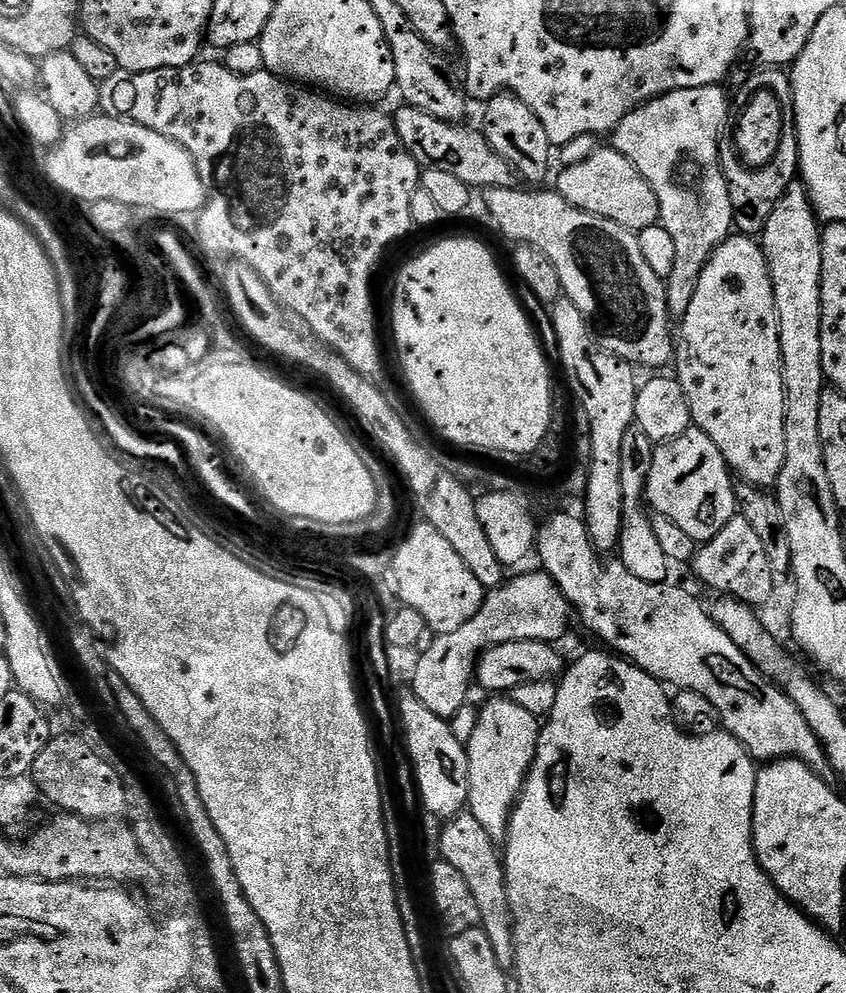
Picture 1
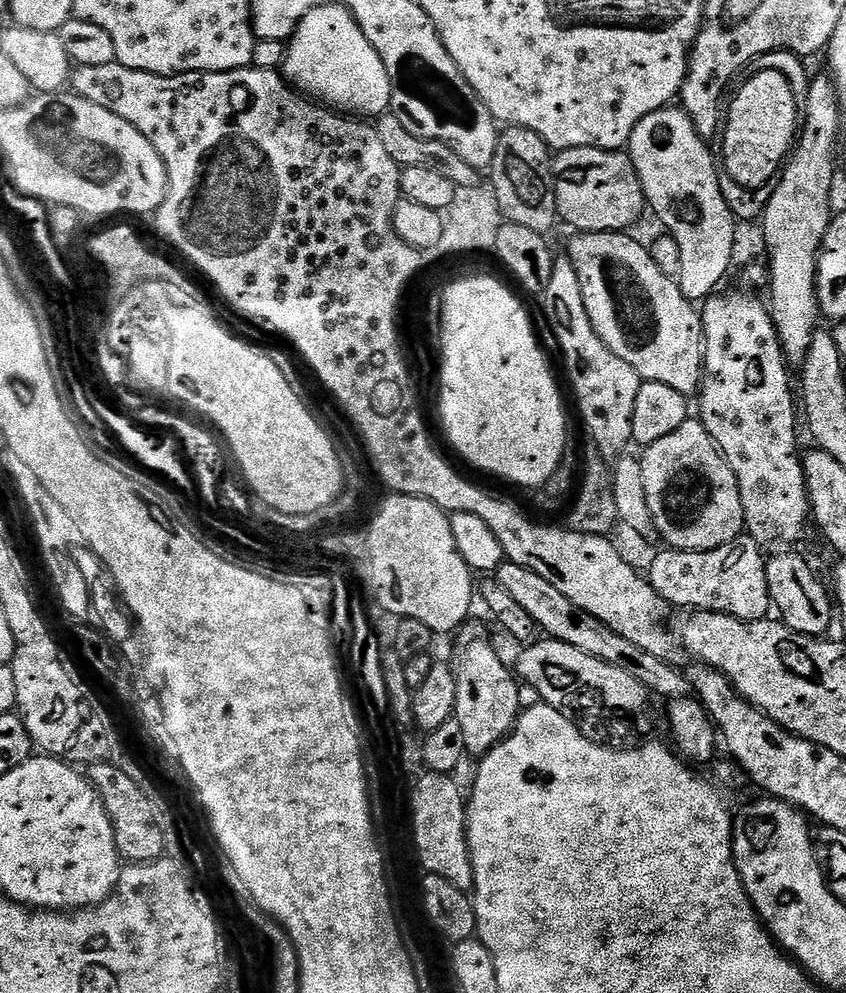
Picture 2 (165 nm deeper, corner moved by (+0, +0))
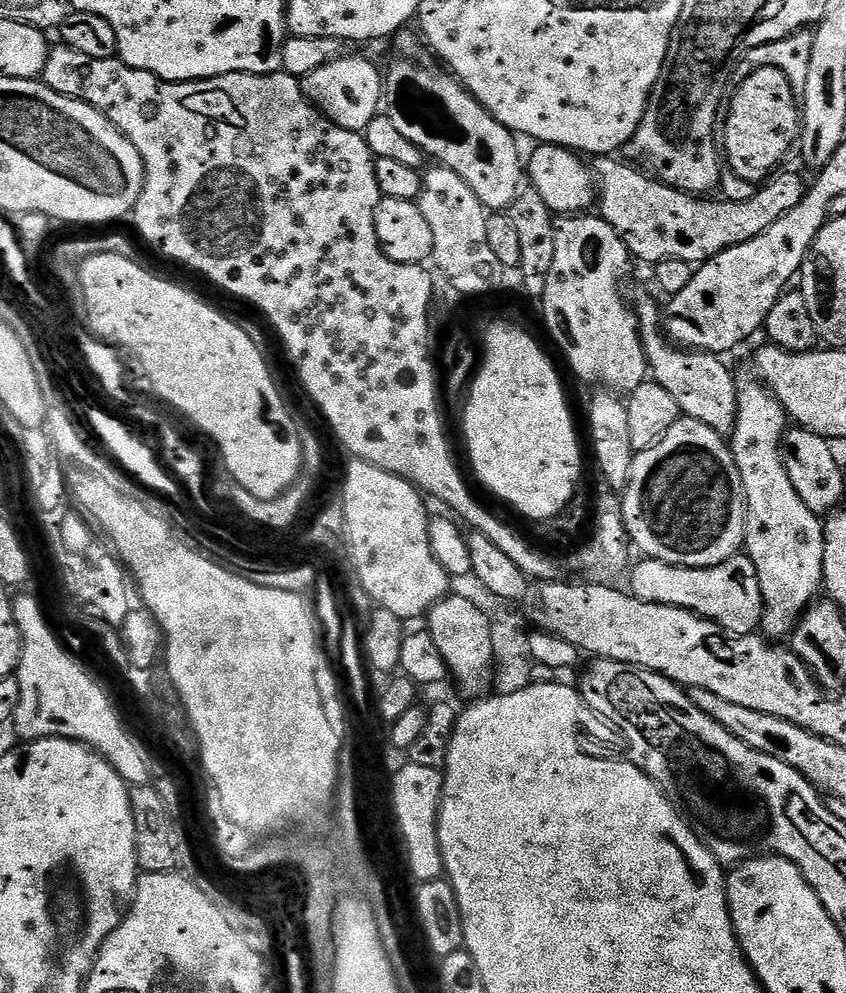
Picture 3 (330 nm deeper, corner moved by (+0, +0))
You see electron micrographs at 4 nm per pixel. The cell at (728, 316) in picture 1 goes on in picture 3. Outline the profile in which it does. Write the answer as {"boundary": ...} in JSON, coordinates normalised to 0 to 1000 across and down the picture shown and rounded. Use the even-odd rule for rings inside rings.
{"boundary":[[[892,378],[870,379],[870,432],[863,437],[865,460],[877,477],[884,525],[879,531],[878,555],[896,574],[903,617],[898,623],[902,639],[914,647],[935,641],[950,615],[970,599],[974,586],[974,529],[943,502],[927,468],[927,437],[934,420],[917,404],[913,393]]]}

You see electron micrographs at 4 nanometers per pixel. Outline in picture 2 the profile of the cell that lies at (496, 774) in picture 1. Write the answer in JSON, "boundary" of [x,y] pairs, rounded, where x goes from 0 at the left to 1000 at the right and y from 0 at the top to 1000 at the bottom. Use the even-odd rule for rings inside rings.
{"boundary":[[[553,626],[543,633],[545,653],[537,666],[540,685],[540,707],[537,724],[546,731],[546,747],[554,762],[574,760],[604,737],[617,716],[613,693],[606,674],[596,670],[586,653],[576,645],[577,636],[567,628]]]}

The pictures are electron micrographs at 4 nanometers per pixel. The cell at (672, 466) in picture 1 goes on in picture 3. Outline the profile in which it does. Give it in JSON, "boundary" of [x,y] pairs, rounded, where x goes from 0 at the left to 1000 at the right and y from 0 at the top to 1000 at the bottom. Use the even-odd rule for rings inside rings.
{"boundary":[[[806,421],[797,425],[772,451],[752,456],[735,505],[743,545],[751,551],[753,548],[767,564],[812,572],[838,572],[858,566],[879,551],[884,513],[879,506],[877,477],[872,477],[862,444],[829,423]]]}

